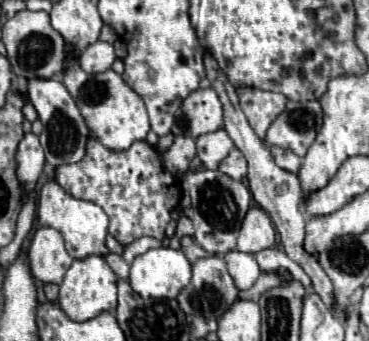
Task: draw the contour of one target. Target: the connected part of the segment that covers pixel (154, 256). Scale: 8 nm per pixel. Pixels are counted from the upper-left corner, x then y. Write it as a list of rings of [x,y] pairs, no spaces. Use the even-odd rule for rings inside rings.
[[[191,236],[181,238],[181,250],[153,248],[153,250],[147,250],[145,254],[137,256],[131,264],[131,274],[129,274],[131,288],[143,298],[177,298],[181,288],[185,288],[191,282],[191,264],[189,262],[195,262],[197,258],[207,256],[207,252],[201,246],[197,246]]]

